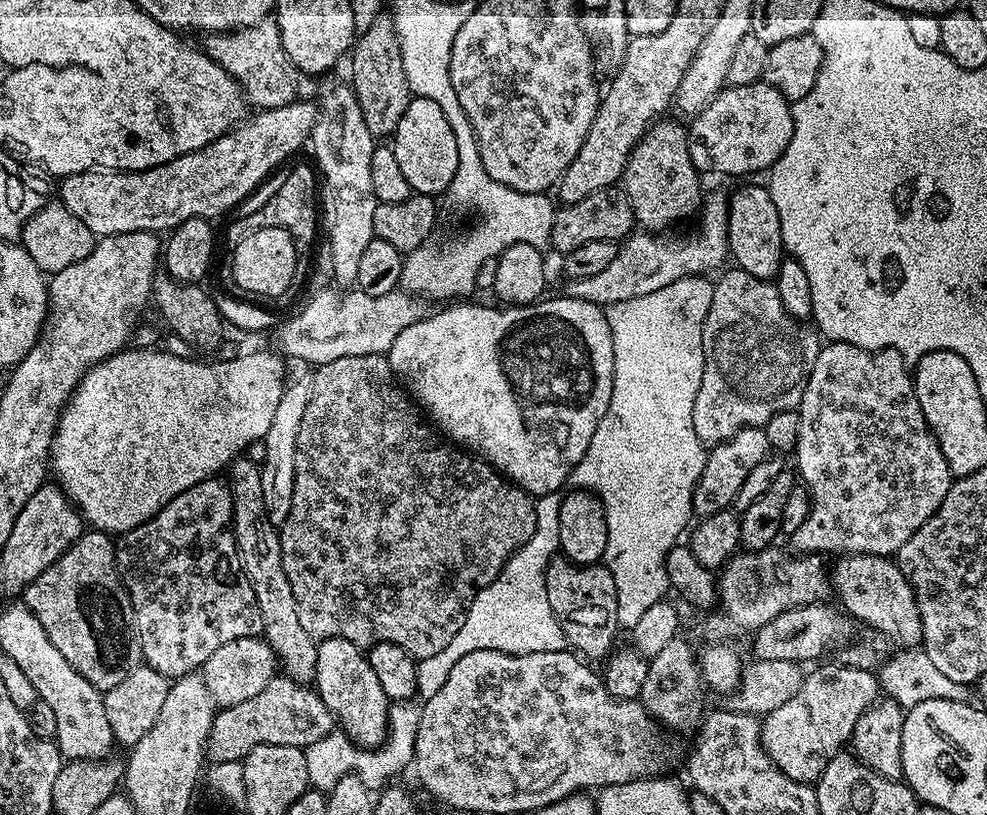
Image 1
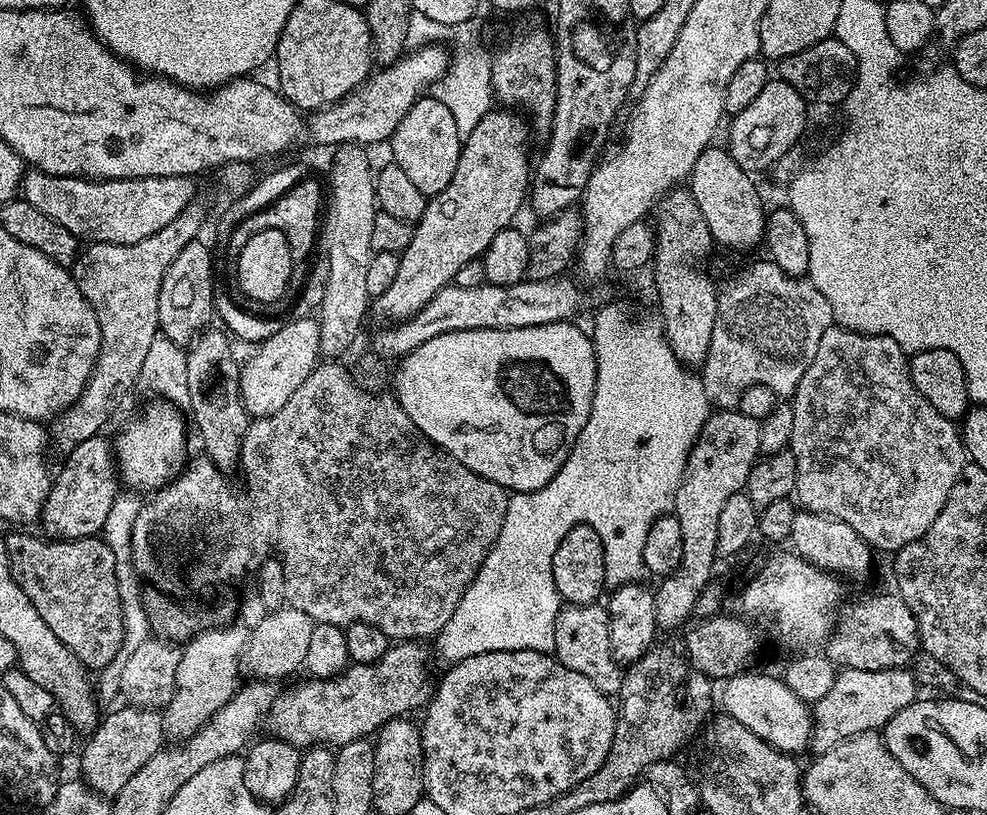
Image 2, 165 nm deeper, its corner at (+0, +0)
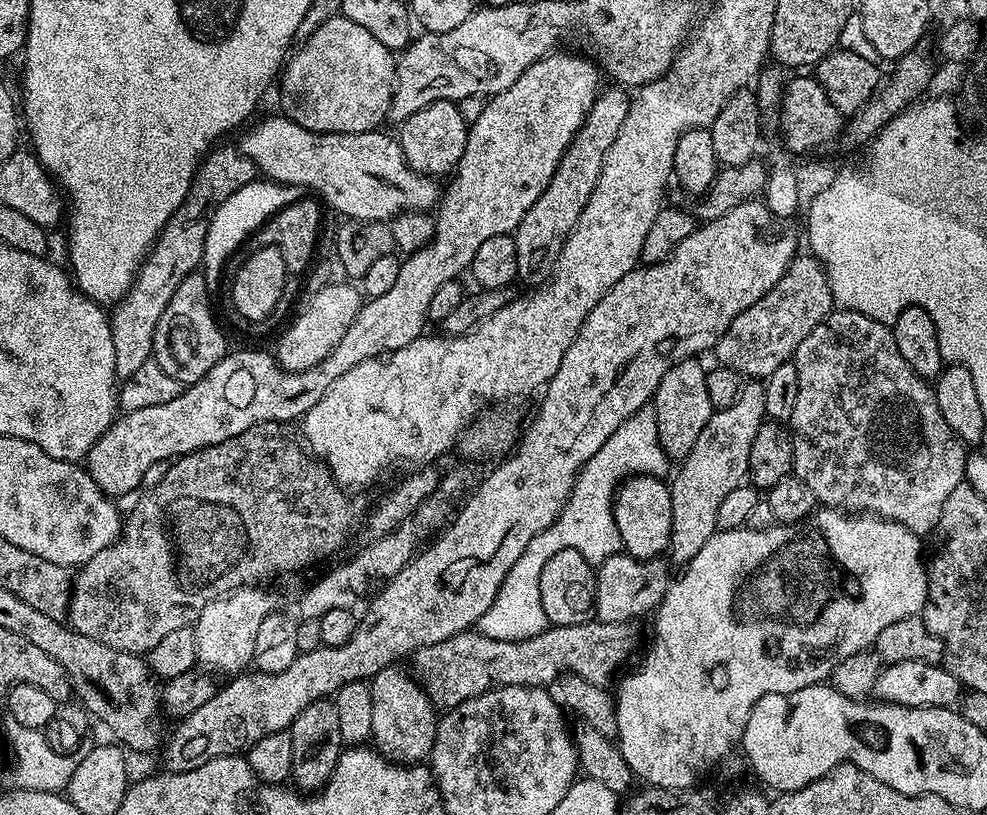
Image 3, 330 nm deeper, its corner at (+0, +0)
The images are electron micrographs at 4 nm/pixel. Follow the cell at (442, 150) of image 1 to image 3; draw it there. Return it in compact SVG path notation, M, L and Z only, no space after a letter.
M439 100L430 106L422 106L418 114L410 114L404 123L399 125L398 139L406 162L418 174L433 178L447 177L455 173L460 165L462 154L466 150L469 121L462 118L459 103L450 100Z

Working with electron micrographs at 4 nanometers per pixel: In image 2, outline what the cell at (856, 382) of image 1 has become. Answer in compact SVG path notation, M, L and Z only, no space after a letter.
M833 326L826 330L826 334L822 334L822 342L818 342L818 354L814 354L814 362L810 362L806 374L802 374L802 382L798 382L796 391L790 397L794 410L794 430L790 450L794 454L798 470L794 496L799 507L806 512L817 512L819 516L829 516L846 522L846 526L854 526L854 530L858 530L858 534L862 534L862 538L872 545L873 549L880 551L881 548L888 554L894 554L902 546L924 537L926 530L930 530L934 518L938 518L942 506L946 506L950 490L962 474L966 463L964 441L957 425L942 414L938 414L938 410L934 410L934 406L930 406L930 402L926 402L926 398L918 394L908 369L909 363L909 353L904 352L902 346L894 342L894 338L866 336L863 332L851 332L848 328Z

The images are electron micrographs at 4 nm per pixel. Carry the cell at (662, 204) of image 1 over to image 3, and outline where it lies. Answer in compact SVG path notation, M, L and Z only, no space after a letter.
M693 358L670 366L662 382L658 382L656 395L650 401L652 413L658 422L658 442L672 462L683 460L690 450L694 450L694 442L698 442L702 426L706 426L714 411L710 396L706 394L706 368L700 363L699 359Z

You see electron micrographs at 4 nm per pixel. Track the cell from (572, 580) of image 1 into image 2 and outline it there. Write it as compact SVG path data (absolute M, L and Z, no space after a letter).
M601 603L567 605L561 607L555 620L554 655L570 670L583 674L604 695L616 696L621 690L623 671L610 646L609 616L607 607Z

